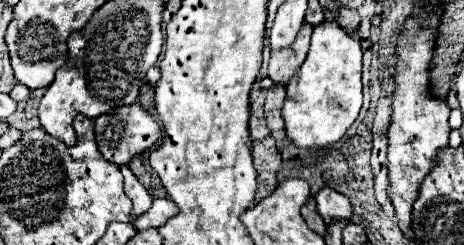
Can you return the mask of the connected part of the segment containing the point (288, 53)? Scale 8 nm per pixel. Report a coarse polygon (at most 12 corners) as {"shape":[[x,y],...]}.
{"shape":[[305,22],[291,48],[271,52],[267,74],[287,84],[307,56],[313,26]]}

